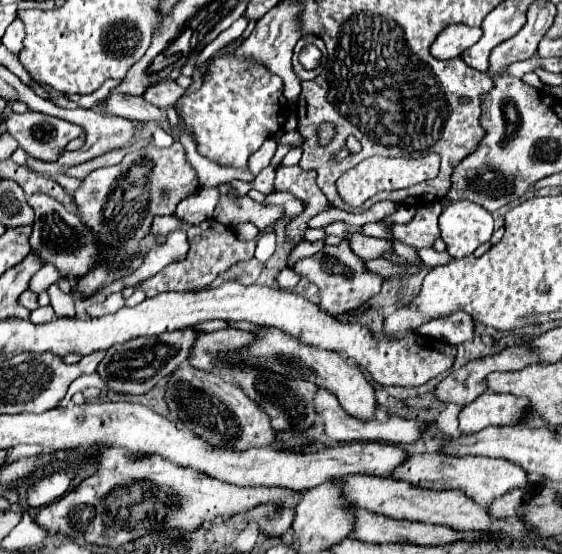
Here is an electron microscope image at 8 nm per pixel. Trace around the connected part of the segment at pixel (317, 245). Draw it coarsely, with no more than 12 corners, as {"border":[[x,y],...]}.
{"border":[[302,240],[288,254],[288,266],[320,252],[324,240]]}

